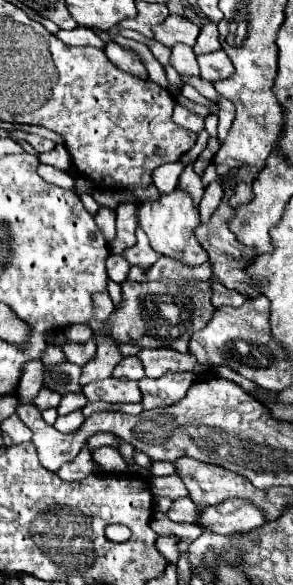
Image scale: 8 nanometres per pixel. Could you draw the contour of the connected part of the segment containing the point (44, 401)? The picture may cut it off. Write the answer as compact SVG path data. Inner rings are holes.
M41 388L41 392L37 394L35 398L35 406L39 410L47 410L47 408L57 408L59 406L59 400L61 400L61 394L53 392L53 390L47 390L47 388Z

